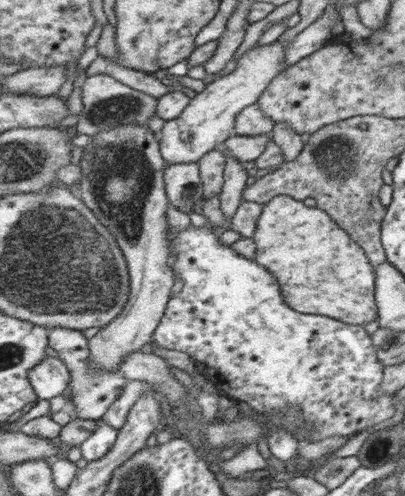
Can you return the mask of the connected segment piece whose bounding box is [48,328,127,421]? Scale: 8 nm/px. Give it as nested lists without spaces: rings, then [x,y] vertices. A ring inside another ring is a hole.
[[[52,328],[48,334],[48,344],[58,353],[57,358],[68,366],[71,374],[70,383],[64,395],[74,404],[76,418],[84,420],[102,419],[110,405],[118,399],[126,386],[127,378],[120,370],[96,369],[90,365],[91,355],[89,340],[83,331],[70,328]]]

